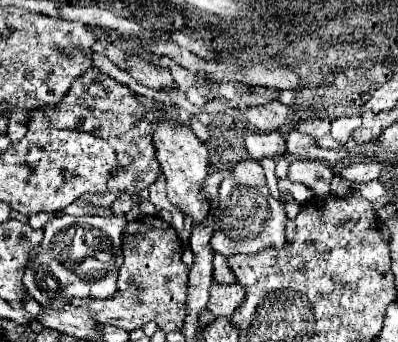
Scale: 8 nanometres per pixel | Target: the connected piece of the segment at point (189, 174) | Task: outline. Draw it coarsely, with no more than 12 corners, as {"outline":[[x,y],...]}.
{"outline":[[152,127],[168,201],[204,221],[208,149],[188,127]]}

